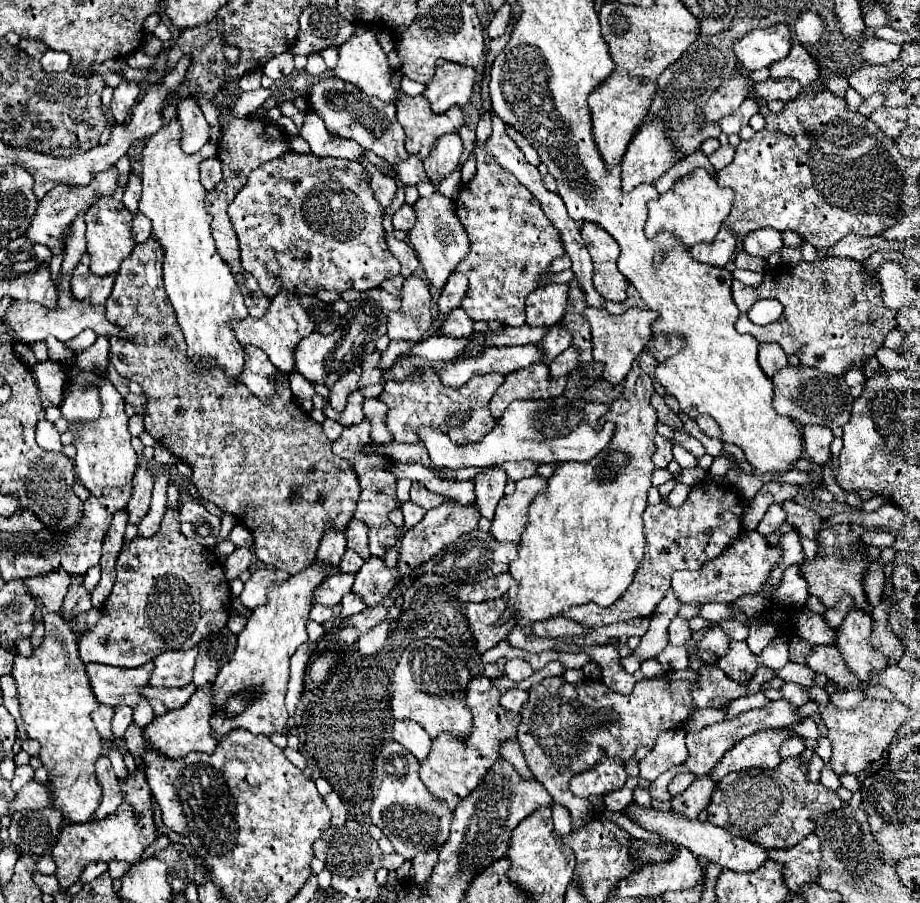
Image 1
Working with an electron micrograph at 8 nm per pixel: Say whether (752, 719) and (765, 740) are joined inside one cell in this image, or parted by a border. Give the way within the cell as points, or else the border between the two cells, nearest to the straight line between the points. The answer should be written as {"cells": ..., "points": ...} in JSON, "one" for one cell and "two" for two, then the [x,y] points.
{"cells":"two","points":[[710,775],[710,771],[717,765],[717,762],[729,750],[732,750],[733,746],[737,745],[737,742],[761,730],[787,728]]}

